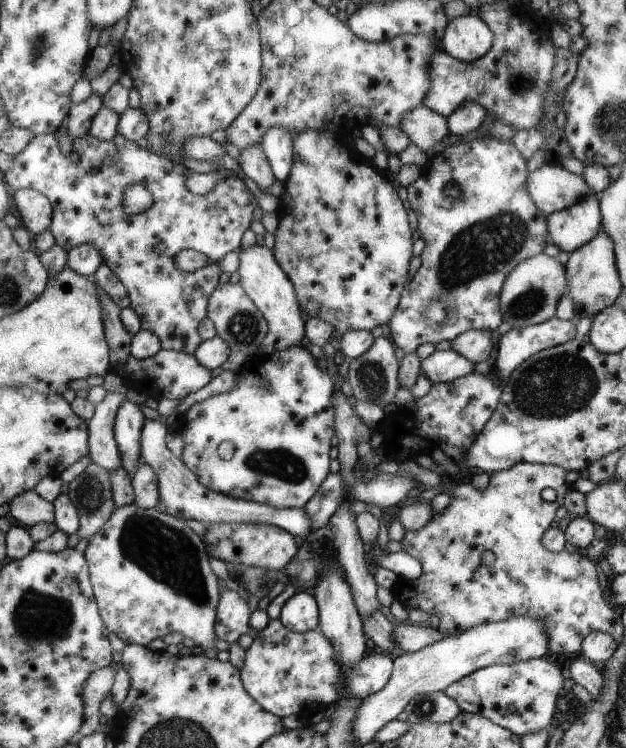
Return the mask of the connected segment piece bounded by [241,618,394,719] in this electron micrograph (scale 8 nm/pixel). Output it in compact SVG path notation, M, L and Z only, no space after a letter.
M270 619L265 628L258 631L252 645L246 650L244 667L241 670L243 685L248 694L260 703L265 711L275 714L283 719L285 716L297 714L301 718L308 718L313 712L322 711L331 704L337 703L345 694L348 698L362 700L371 694L382 690L391 680L394 672L394 658L388 653L365 654L359 663L353 666L353 672L346 674L341 664L336 660L336 650L327 635L321 630L311 630L305 633L295 633L288 630L280 619Z

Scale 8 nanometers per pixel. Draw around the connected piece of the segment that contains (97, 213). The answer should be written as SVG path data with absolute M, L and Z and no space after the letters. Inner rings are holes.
M55 133L36 136L26 150L16 156L15 165L6 173L13 191L36 189L48 195L55 206L55 217L50 230L57 236L62 248L69 251L76 245L92 243L103 254L106 263L124 283L132 307L142 319L143 329L160 339L162 349L174 349L194 353L204 341L199 333L199 325L207 316L207 306L211 294L218 288L221 270L217 264L225 254L240 246L244 230L250 226L252 212L258 208L256 198L244 181L231 175L216 183L203 195L195 195L185 185L185 172L190 171L181 164L148 152L142 143L128 141L123 148L116 147L114 141L101 141L88 134L74 139L73 150L65 155L60 151L60 142ZM141 184L151 193L154 202L140 214L129 215L124 208L124 191L128 185ZM194 249L208 257L209 263L194 272L184 272L175 263L178 251Z

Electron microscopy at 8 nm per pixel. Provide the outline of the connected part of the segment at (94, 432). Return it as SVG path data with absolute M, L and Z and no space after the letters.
M107 392L104 400L95 406L94 416L87 422L90 427L90 458L109 470L121 466L121 454L114 436L115 418L126 395Z

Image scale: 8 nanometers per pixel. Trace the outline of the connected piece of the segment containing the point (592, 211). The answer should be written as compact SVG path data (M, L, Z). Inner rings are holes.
M592 190L576 205L548 215L548 232L552 244L568 254L592 241L601 230L599 197Z

